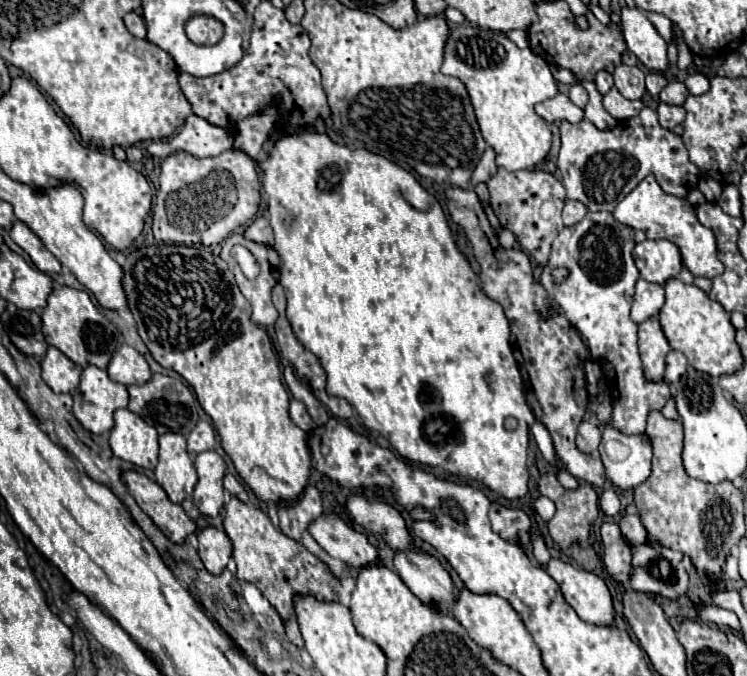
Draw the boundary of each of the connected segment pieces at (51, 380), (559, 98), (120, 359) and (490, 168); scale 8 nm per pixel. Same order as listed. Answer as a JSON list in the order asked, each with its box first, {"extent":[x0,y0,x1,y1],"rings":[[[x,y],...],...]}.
[{"extent":[41,347,81,393],"rings":[[[49,347],[45,359],[41,361],[43,381],[55,393],[73,393],[79,387],[81,367],[73,363],[67,355],[63,355],[57,347]]]},{"extent":[537,93,585,123],"rings":[[[557,93],[555,97],[539,103],[537,107],[537,113],[547,121],[547,123],[555,123],[555,121],[569,121],[569,123],[579,123],[585,113],[581,107],[577,107],[567,95],[563,93]]]},{"extent":[107,345,151,385],"rings":[[[121,345],[117,349],[117,353],[113,355],[107,373],[113,381],[123,383],[123,385],[143,385],[151,379],[151,369],[147,365],[147,361],[143,359],[143,355],[129,347],[129,345]]]},{"extent":[471,147,497,185],"rings":[[[491,147],[485,149],[481,161],[477,163],[475,171],[473,171],[473,177],[471,177],[471,185],[477,185],[477,183],[487,183],[493,175],[497,173],[497,163],[495,163],[495,151]]]}]

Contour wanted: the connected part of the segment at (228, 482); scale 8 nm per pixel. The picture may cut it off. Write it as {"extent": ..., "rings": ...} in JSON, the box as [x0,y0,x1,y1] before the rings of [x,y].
{"extent":[225,473,245,497],"rings":[[[231,473],[225,475],[225,489],[227,489],[231,495],[235,495],[235,497],[239,497],[239,495],[245,493],[245,487],[243,487],[243,485],[237,481],[237,477],[231,475]]]}

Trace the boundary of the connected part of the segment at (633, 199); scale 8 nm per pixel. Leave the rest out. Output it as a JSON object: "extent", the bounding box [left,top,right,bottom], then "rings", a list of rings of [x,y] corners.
{"extent":[613,175,723,279],"rings":[[[647,175],[613,211],[615,219],[633,227],[633,229],[641,229],[645,231],[647,239],[667,239],[671,243],[675,243],[681,251],[683,257],[683,265],[685,269],[689,269],[695,277],[707,277],[713,279],[717,275],[723,273],[723,263],[717,257],[717,241],[713,231],[709,231],[709,227],[701,225],[701,221],[697,219],[695,207],[687,201],[687,197],[675,197],[665,193],[657,179],[653,175]]]}

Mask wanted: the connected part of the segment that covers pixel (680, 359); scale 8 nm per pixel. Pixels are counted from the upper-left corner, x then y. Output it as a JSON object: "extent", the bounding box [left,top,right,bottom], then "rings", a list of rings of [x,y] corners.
{"extent":[665,351,687,383],"rings":[[[669,351],[667,355],[667,369],[665,369],[665,379],[675,383],[683,373],[685,373],[685,367],[687,367],[687,359],[683,353],[679,351]]]}

